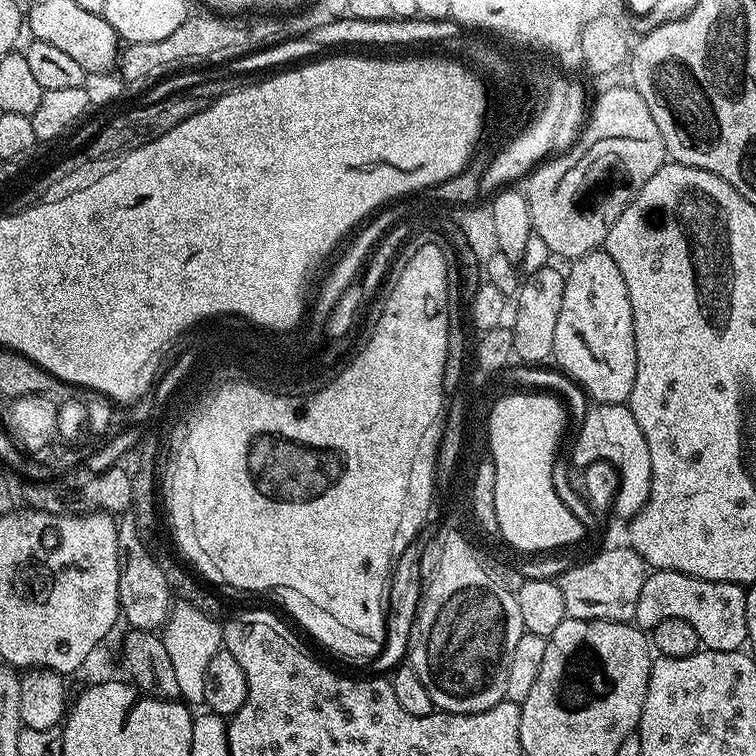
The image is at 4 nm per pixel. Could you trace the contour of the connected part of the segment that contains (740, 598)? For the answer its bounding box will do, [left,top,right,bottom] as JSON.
[634,570,748,652]

